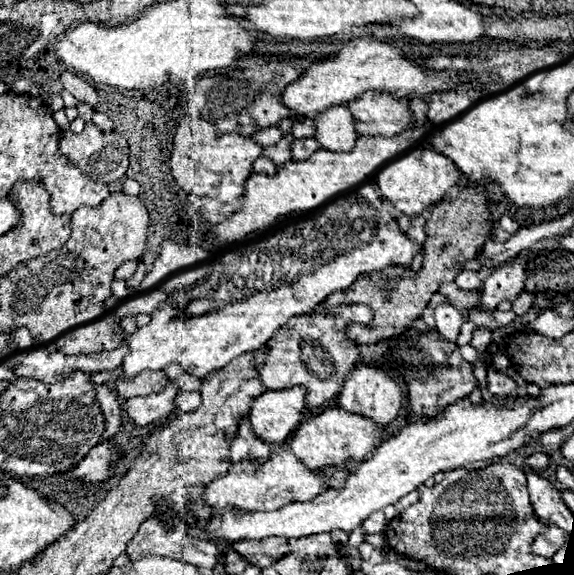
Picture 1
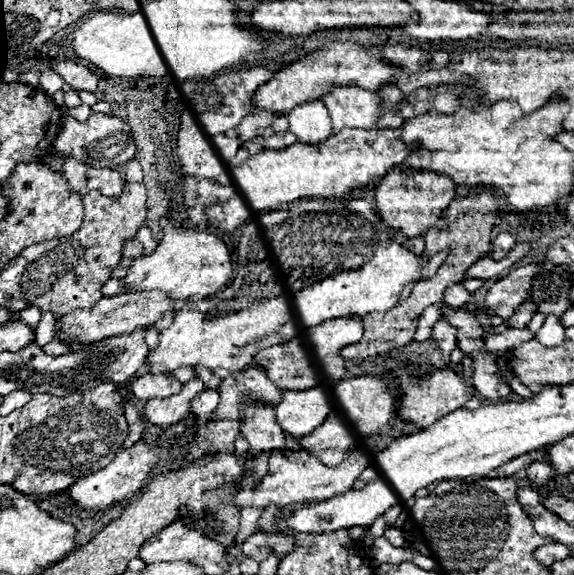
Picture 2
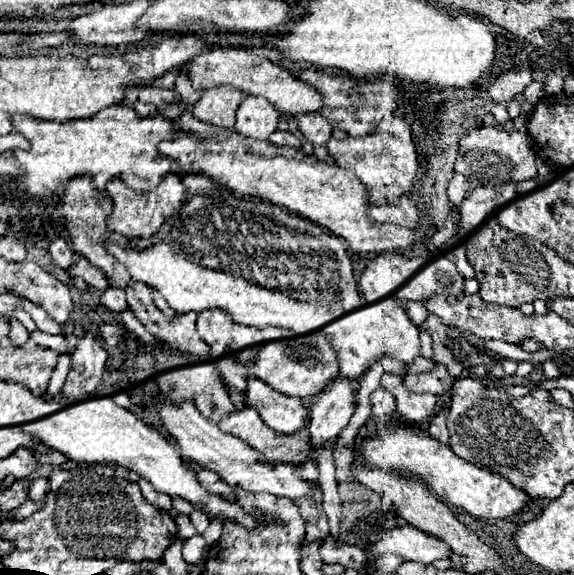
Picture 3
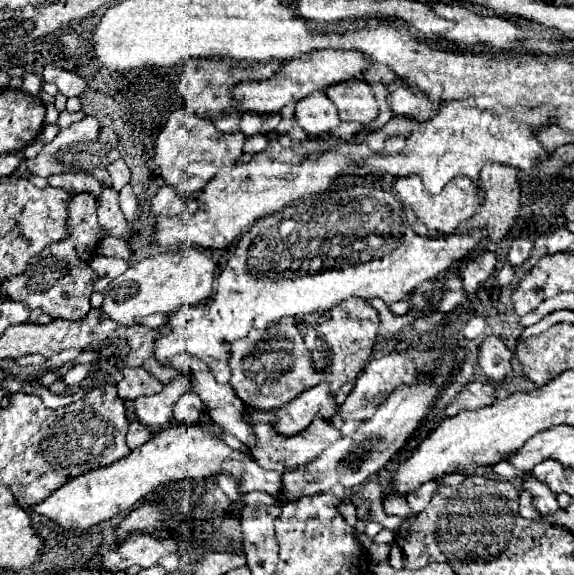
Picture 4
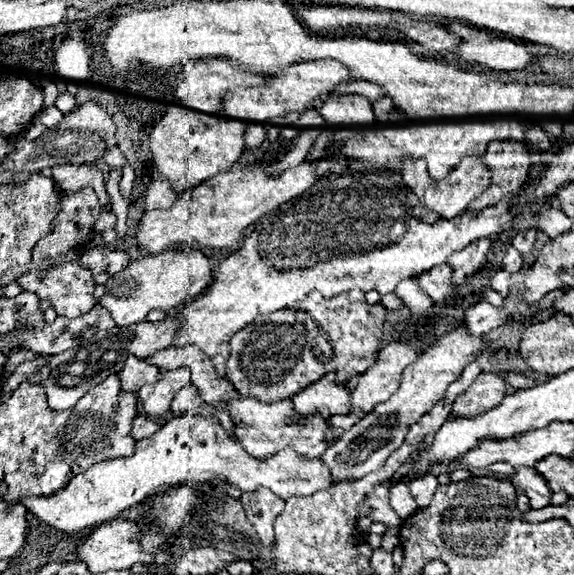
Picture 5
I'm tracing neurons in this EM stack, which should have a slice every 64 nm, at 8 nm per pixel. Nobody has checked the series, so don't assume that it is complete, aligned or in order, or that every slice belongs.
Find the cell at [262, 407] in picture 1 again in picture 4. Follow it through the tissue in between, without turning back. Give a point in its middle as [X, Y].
[292, 419]

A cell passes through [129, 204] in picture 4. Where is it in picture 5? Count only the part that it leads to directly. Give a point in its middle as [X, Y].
[126, 186]

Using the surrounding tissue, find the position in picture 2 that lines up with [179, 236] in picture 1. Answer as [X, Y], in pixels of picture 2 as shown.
[184, 216]

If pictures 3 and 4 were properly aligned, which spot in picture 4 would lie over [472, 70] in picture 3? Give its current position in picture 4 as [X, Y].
[104, 64]

